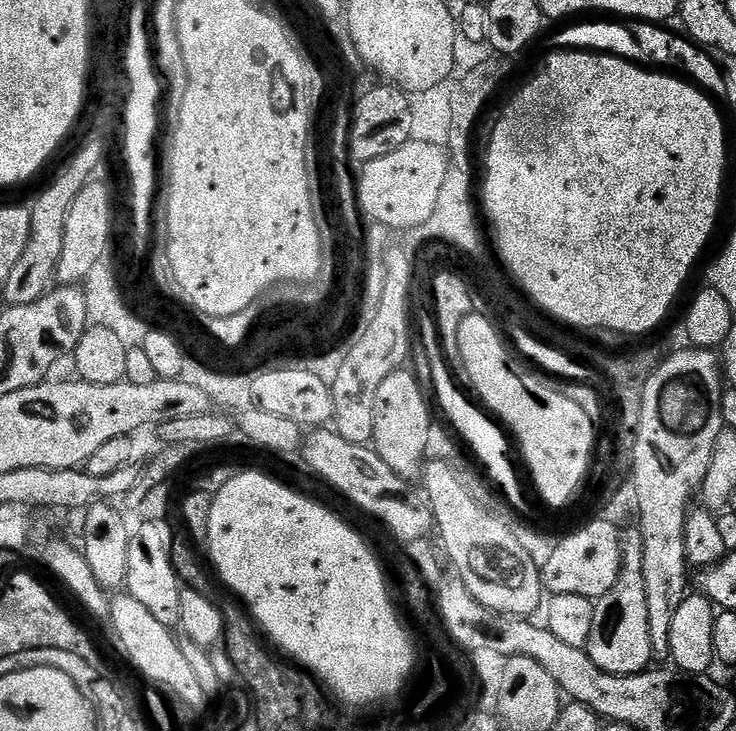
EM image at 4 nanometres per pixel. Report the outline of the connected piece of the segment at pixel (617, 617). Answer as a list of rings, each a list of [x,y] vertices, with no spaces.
[[[625,531],[620,541],[620,573],[610,590],[595,601],[590,638],[586,645],[589,658],[603,672],[634,674],[649,667],[654,645],[646,618],[646,578],[642,574],[644,543],[639,531]]]

